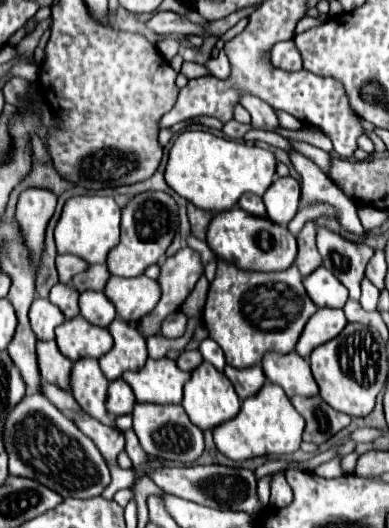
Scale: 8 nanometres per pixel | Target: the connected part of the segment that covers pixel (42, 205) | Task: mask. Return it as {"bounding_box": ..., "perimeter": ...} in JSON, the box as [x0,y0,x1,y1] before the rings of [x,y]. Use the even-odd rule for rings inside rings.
{"bounding_box":[16,188,56,266],"perimeter":[[[26,188],[18,198],[16,218],[18,224],[22,226],[26,246],[30,246],[34,266],[38,266],[44,246],[44,230],[54,214],[54,208],[56,208],[56,194],[48,188]]]}

